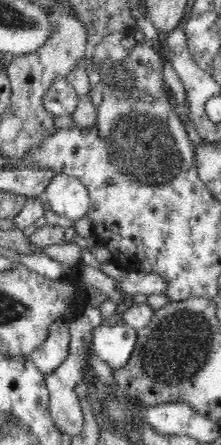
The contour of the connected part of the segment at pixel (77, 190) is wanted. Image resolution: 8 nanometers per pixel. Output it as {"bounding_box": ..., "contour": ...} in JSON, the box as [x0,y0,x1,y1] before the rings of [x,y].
{"bounding_box":[41,172,89,221],"contour":[[[57,172],[45,186],[41,196],[51,210],[62,217],[76,221],[88,211],[89,195],[86,186],[76,177]]]}

